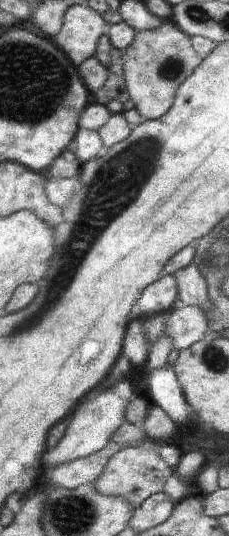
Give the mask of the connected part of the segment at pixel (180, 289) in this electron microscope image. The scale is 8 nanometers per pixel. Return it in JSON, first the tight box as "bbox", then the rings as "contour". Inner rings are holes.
{"bbox":[174,264,212,308],"contour":[[[190,264],[187,268],[176,272],[174,275],[177,288],[177,298],[179,298],[185,306],[196,306],[200,308],[212,308],[212,302],[208,300],[207,279],[200,274],[198,268],[194,264]]]}

